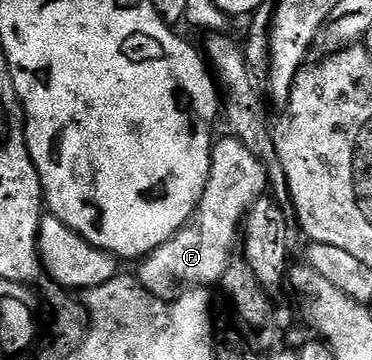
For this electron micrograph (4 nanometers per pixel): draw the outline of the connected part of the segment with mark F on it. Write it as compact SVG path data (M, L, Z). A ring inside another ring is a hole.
M231 134L225 136L225 140L217 139L213 143L212 165L206 190L192 217L165 244L158 246L151 254L139 261L138 283L156 296L171 297L181 286L219 285L220 279L224 277L229 264L234 259L232 251L235 248L237 251L238 237L241 235L242 225L248 212L269 191L268 171L265 170L264 163L239 138Z

